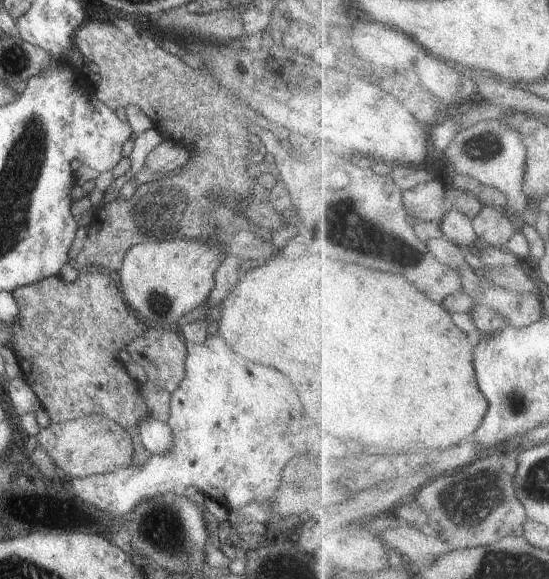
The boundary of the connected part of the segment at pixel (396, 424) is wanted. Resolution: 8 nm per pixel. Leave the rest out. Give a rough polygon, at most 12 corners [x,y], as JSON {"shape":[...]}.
{"shape":[[290,251],[218,335],[314,426],[473,440],[476,341],[406,276]]}

